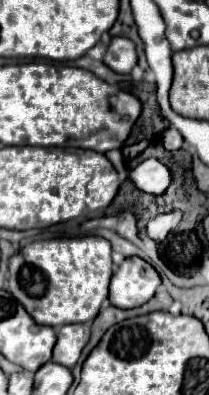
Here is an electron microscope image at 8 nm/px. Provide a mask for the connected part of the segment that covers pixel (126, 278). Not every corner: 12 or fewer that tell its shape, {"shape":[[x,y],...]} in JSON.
{"shape":[[127,258],[111,278],[109,302],[137,308],[161,278],[143,258]]}

